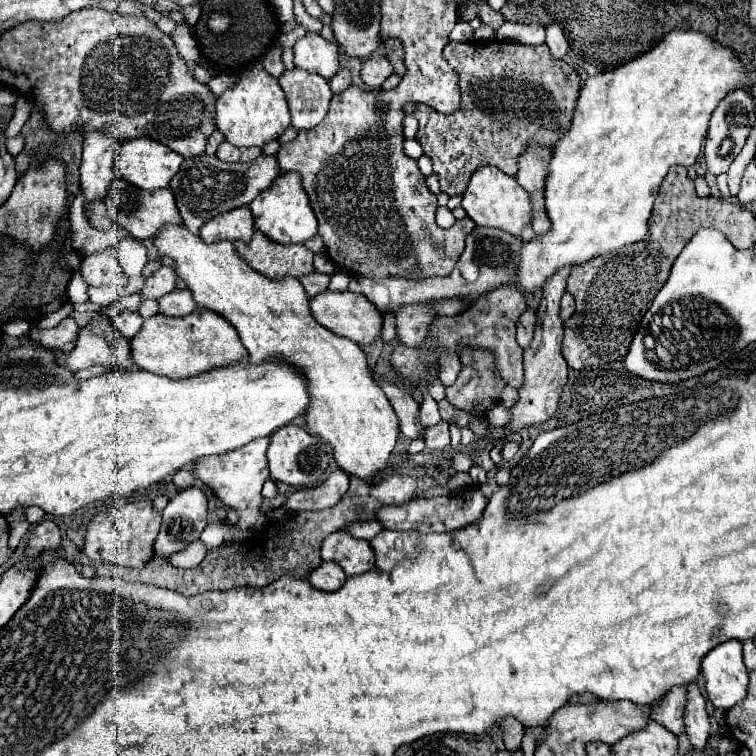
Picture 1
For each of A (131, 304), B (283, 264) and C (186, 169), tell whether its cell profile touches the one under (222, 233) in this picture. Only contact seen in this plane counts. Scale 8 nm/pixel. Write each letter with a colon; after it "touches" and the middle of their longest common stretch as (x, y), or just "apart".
A: apart
B: touches (243, 241)
C: touches (220, 214)

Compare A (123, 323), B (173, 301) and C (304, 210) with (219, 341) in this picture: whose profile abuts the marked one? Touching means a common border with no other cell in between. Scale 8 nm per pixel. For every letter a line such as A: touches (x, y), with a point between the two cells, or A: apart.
A: touches (137, 331)
B: touches (177, 316)
C: apart

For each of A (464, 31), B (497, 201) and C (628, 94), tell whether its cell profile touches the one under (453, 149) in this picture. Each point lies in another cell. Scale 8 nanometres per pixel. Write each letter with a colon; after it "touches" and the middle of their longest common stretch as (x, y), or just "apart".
A: touches (461, 41)
B: touches (484, 166)
C: touches (571, 119)

